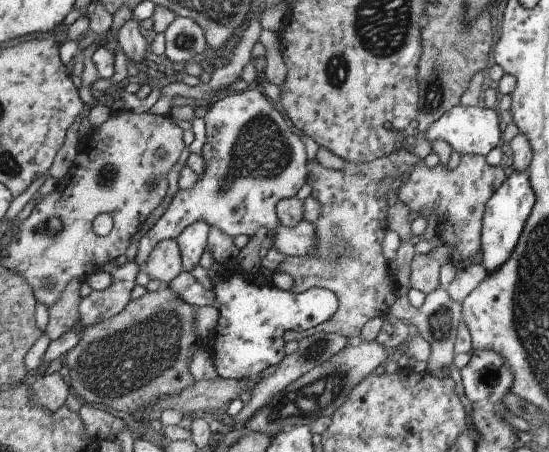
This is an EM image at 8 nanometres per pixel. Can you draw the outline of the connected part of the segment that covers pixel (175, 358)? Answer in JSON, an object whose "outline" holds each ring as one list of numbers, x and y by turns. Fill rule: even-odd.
{"outline":[[71,279,60,299,49,308,49,322,46,333,50,340,56,340,71,330,79,330,78,343,62,357,63,364,69,367,67,381,72,392,85,402,106,404,119,412,137,414,138,410,152,405,157,399,167,395,181,394,194,382,188,367,190,356,202,345,202,339,195,336,193,321,196,306,180,300,166,287,129,301,126,308,114,317,96,322,91,326,80,326,79,309,82,298,80,288,83,280]]}

